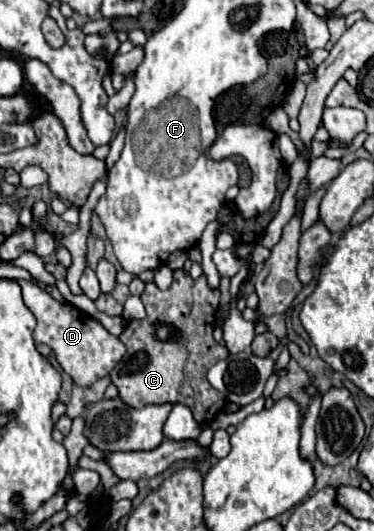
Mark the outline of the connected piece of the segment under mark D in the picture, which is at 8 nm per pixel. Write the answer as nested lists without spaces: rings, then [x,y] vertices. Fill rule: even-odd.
[[[19,280],[19,284],[23,288],[25,306],[37,318],[33,340],[39,344],[47,344],[53,350],[59,366],[73,378],[77,386],[91,386],[95,380],[109,374],[115,368],[115,364],[125,356],[123,342],[117,336],[109,334],[95,318],[91,318],[89,314],[85,314],[69,302],[57,302],[37,284],[25,280]]]

